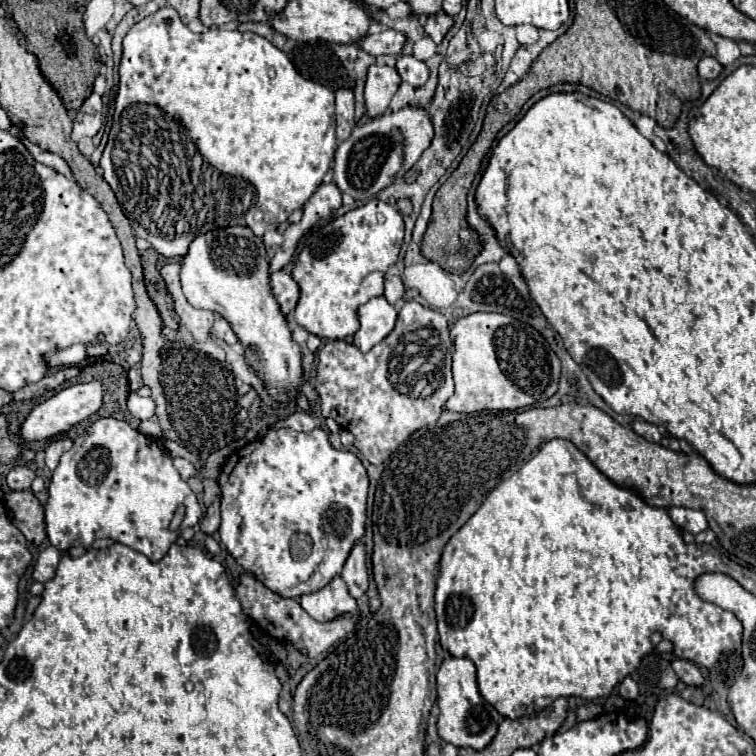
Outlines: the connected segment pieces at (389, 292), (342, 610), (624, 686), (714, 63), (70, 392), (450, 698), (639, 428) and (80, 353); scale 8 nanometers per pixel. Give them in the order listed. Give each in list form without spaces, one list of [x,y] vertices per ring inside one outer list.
[[[392,272],[392,274],[388,274],[386,276],[386,280],[384,280],[384,298],[390,302],[390,304],[396,304],[398,300],[402,300],[404,298],[404,284],[402,284],[402,278],[396,274],[396,272]]]
[[[332,578],[322,590],[300,596],[300,606],[318,622],[330,622],[342,614],[356,612],[356,600],[346,592],[342,578]]]
[[[628,676],[626,680],[622,680],[618,692],[620,692],[620,696],[622,696],[624,700],[636,700],[636,696],[638,696],[638,684]]]
[[[712,56],[702,58],[700,64],[698,64],[698,74],[700,74],[702,80],[714,80],[714,78],[720,76],[720,72],[722,72],[722,66],[720,66],[720,62],[718,62],[716,58],[712,58]]]
[[[96,380],[64,388],[62,392],[54,394],[52,398],[38,404],[30,412],[30,416],[26,418],[26,422],[20,428],[20,438],[26,440],[26,442],[32,442],[32,440],[46,440],[50,436],[58,436],[58,434],[66,432],[70,426],[74,426],[74,424],[86,420],[88,416],[96,414],[98,408],[100,408],[100,402],[102,402],[102,386]]]
[[[446,658],[438,672],[436,672],[436,684],[438,684],[438,734],[446,742],[452,742],[454,746],[470,746],[474,750],[482,750],[484,746],[490,744],[494,738],[498,724],[504,720],[492,704],[488,704],[480,690],[478,690],[478,680],[476,680],[476,666],[468,658]]]
[[[634,420],[632,422],[632,430],[638,434],[638,436],[642,436],[642,438],[646,438],[648,442],[654,442],[654,444],[658,444],[660,442],[660,430],[654,426],[654,424],[650,424],[650,422],[642,422],[642,420]]]
[[[74,344],[62,352],[46,356],[50,366],[74,366],[86,358],[86,344]]]

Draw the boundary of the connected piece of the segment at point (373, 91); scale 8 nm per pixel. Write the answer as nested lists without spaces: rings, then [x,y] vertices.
[[[370,66],[368,68],[368,80],[364,88],[366,98],[366,114],[368,116],[380,116],[390,108],[390,98],[398,90],[402,78],[394,66]]]

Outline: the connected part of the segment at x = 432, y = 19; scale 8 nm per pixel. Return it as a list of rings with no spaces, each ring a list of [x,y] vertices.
[[[438,12],[438,14],[428,16],[428,22],[426,22],[424,30],[436,44],[440,44],[444,40],[446,32],[452,28],[452,24],[454,24],[452,16],[448,16],[446,12]]]

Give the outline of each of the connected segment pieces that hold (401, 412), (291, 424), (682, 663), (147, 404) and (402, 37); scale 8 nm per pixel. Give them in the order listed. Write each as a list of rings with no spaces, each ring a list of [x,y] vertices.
[[[408,300],[398,312],[398,322],[392,334],[376,344],[368,354],[344,340],[328,340],[318,348],[316,358],[320,358],[320,370],[316,362],[316,390],[320,396],[320,412],[324,418],[334,418],[342,430],[354,434],[354,446],[368,462],[382,464],[410,434],[438,422],[446,400],[454,394],[450,350],[452,340],[444,314]]]
[[[296,410],[294,414],[286,416],[284,420],[278,420],[276,424],[272,424],[272,428],[292,428],[292,430],[300,430],[300,432],[310,432],[316,428],[316,420],[312,414],[308,414],[304,410]]]
[[[676,658],[672,662],[672,668],[676,672],[676,676],[686,684],[686,686],[696,686],[696,688],[702,688],[704,686],[704,678],[698,670],[698,666],[690,660],[682,660],[682,658]]]
[[[130,394],[128,396],[128,410],[138,420],[146,420],[146,418],[154,416],[154,402],[150,398],[142,398],[142,396]]]
[[[384,30],[380,34],[370,34],[366,36],[366,40],[360,42],[362,50],[366,50],[372,56],[380,56],[380,54],[400,56],[404,44],[406,44],[406,34],[398,30]]]

